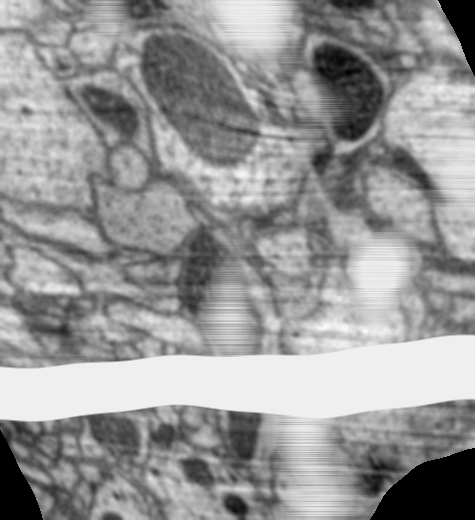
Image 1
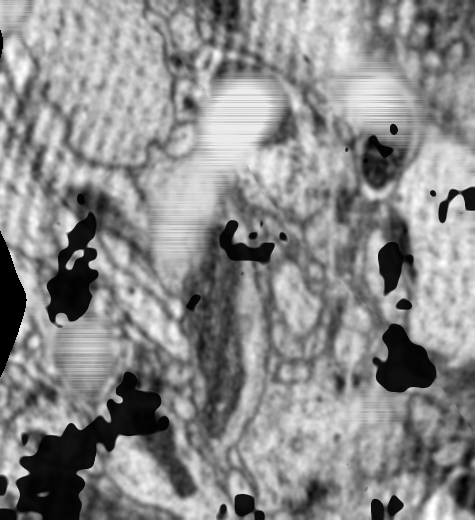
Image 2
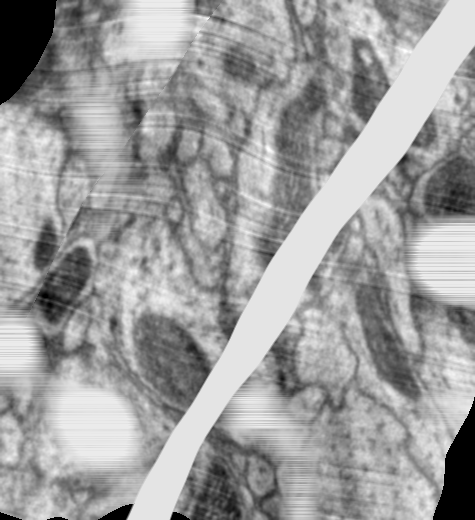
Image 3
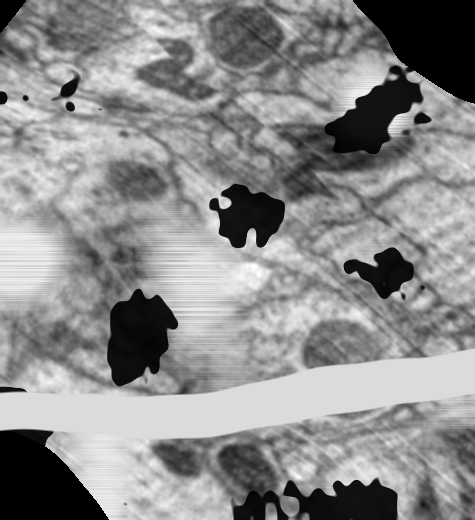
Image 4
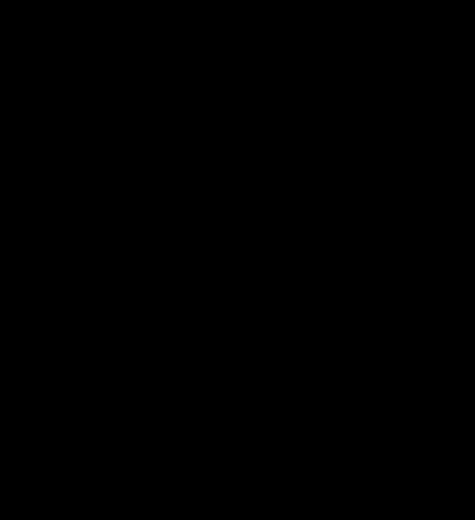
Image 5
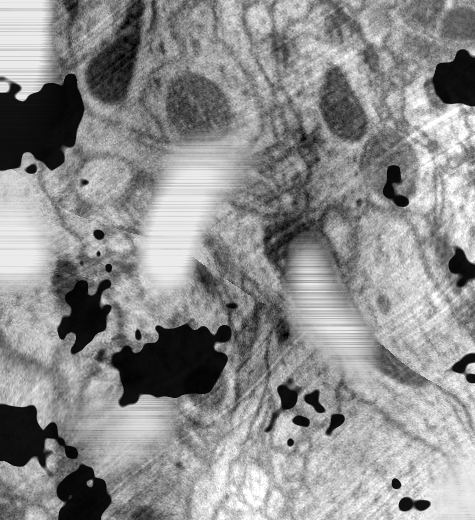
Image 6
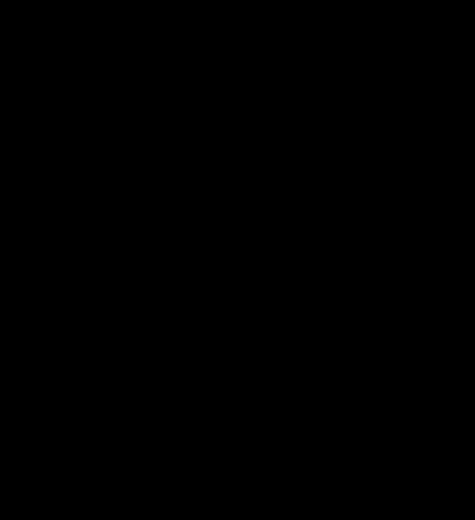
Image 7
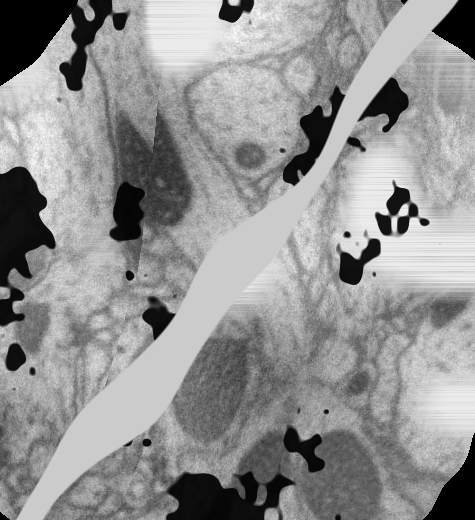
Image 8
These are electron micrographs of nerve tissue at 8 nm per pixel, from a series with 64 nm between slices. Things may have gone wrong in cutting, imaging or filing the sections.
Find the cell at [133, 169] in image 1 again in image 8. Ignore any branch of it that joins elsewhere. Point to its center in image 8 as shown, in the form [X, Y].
[302, 75]

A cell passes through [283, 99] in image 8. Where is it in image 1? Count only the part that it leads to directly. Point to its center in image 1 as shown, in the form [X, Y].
[153, 221]

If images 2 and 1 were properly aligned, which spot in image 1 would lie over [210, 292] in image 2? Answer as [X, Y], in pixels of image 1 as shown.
[205, 279]

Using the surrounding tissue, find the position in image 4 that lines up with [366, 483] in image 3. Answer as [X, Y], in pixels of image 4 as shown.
[468, 228]

